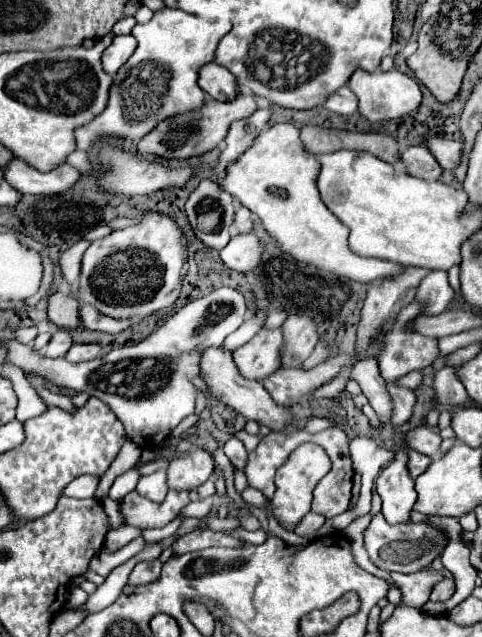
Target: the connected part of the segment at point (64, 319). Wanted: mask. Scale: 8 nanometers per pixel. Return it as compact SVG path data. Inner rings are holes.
M57 291L49 297L47 315L55 325L63 329L77 329L79 327L79 301L71 295Z

